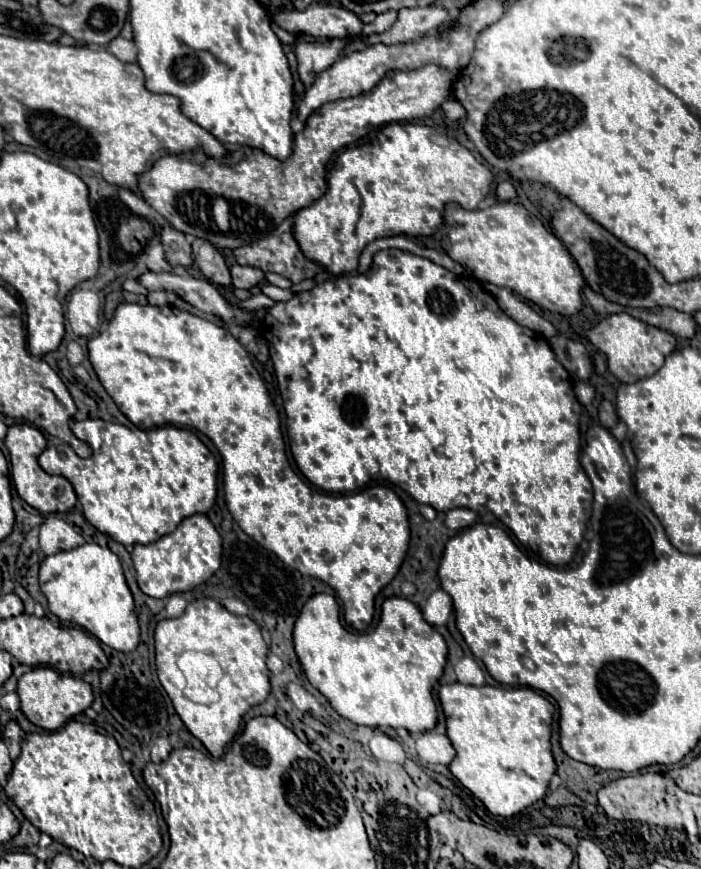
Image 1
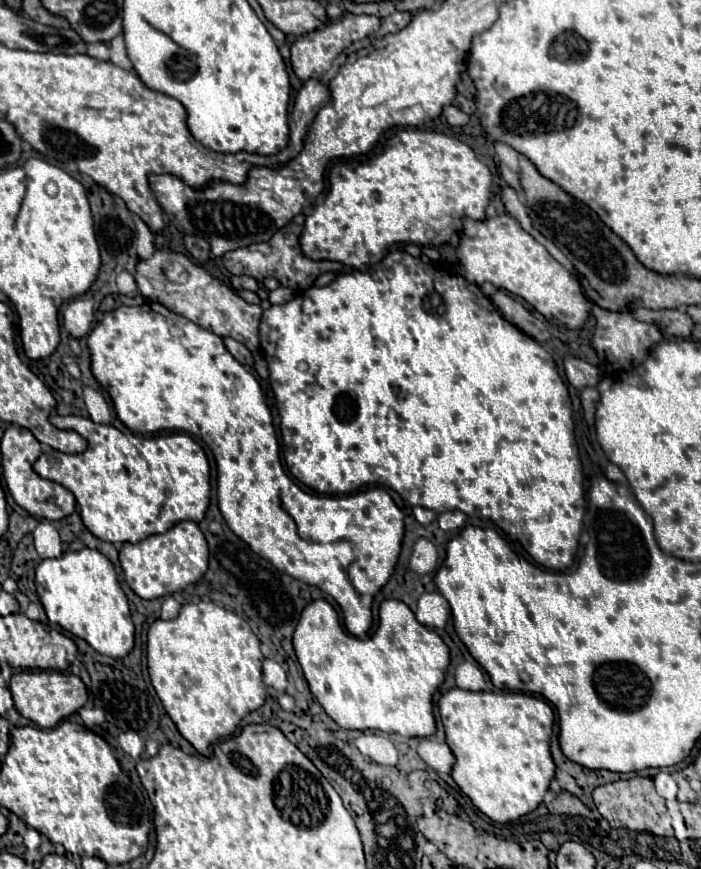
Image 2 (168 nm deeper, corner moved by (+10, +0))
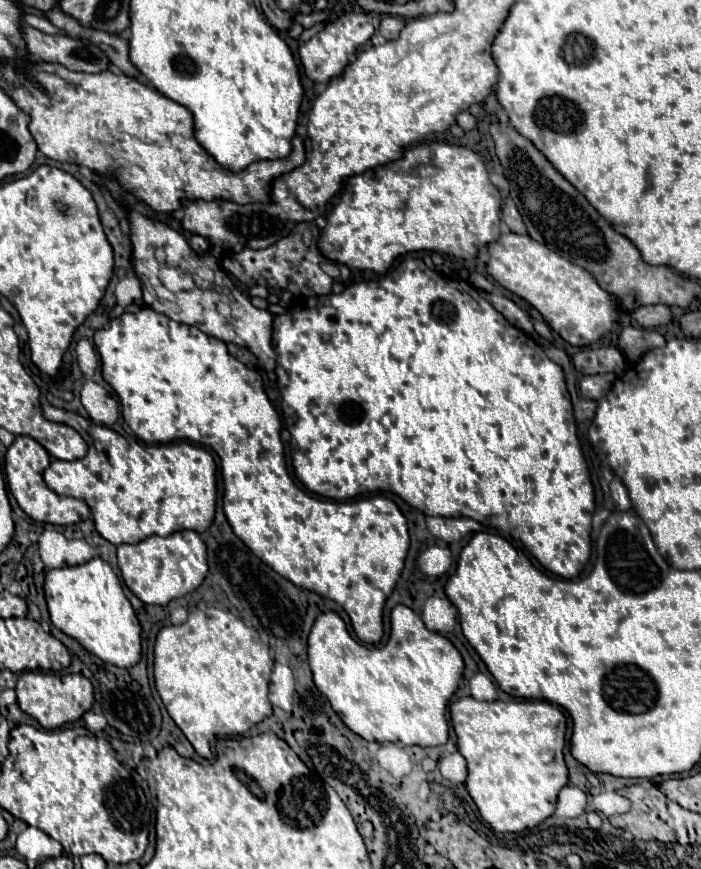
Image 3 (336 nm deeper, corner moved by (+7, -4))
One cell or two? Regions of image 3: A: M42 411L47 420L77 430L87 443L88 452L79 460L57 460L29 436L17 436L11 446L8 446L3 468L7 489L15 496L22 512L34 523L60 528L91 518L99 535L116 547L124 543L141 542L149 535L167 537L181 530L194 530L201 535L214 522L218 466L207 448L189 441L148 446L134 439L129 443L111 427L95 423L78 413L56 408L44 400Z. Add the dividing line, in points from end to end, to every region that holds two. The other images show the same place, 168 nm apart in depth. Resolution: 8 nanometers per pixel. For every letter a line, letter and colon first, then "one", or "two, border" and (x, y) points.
A: two, border (53, 458), (44, 470), (44, 482), (61, 495), (81, 499), (88, 507), (91, 517)

